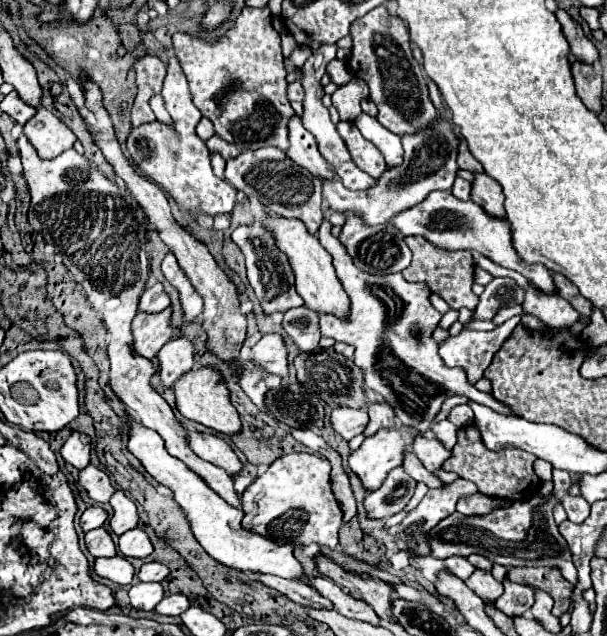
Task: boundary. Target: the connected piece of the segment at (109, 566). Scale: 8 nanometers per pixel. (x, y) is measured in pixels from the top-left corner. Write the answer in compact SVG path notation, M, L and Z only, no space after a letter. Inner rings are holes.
M112 556L112 558L96 558L94 560L94 574L98 578L106 578L118 586L128 586L134 578L134 568L132 564L122 558L122 556Z

